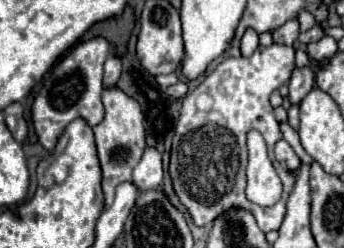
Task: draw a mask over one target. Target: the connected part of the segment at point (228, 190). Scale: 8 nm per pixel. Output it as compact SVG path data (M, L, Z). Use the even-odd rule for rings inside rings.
M272 44L272 46L258 46L258 50L250 56L250 58L232 58L232 60L224 60L220 62L192 92L188 92L184 96L184 104L182 104L182 110L180 110L180 124L176 126L176 134L174 134L174 140L172 140L172 158L170 158L170 176L172 176L172 182L174 182L174 190L180 198L180 202L188 208L188 212L192 214L194 222L198 226L208 226L214 216L218 216L218 212L226 210L226 208L232 208L232 206L238 206L238 208L246 208L250 212L254 212L256 220L258 220L258 226L264 230L264 232L270 232L270 230L278 230L282 220L284 220L284 214L286 214L286 200L294 188L294 176L290 176L286 170L282 170L282 166L274 160L274 144L282 138L280 134L280 126L274 118L274 112L272 112L272 106L268 102L270 94L286 84L290 80L294 72L294 56L292 56L292 46L284 46L284 44ZM250 130L258 130L266 144L268 144L268 154L270 154L270 160L282 180L282 186L284 186L284 192L282 192L282 198L278 200L278 204L270 206L270 208L264 208L264 206L258 206L258 204L252 204L244 190L246 190L246 160L248 160L248 150L246 150L246 134Z

